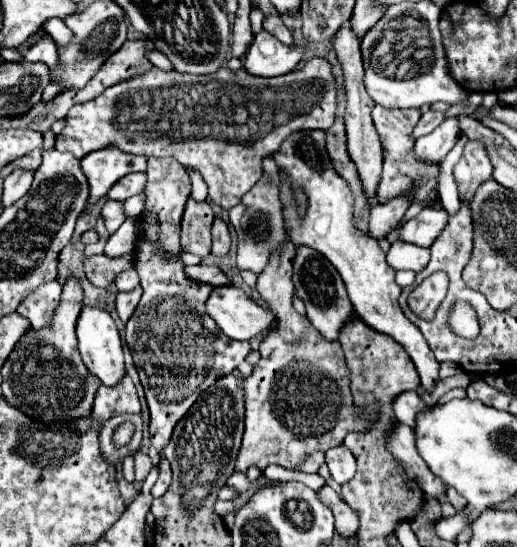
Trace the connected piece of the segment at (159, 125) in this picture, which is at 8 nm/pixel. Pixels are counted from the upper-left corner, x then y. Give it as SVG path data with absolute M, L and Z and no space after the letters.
M313 56L305 60L301 68L275 78L249 76L243 68L233 72L227 66L213 74L181 74L151 68L145 76L125 80L107 88L95 100L73 106L67 114L67 126L55 140L55 148L73 152L77 158L85 156L85 152L105 148L105 144L117 144L123 152L143 154L147 158L173 156L183 166L197 168L209 186L209 198L229 210L257 184L263 172L261 162L265 156L277 152L281 140L285 140L289 132L313 128L327 130L335 122L335 110L337 82L329 60L323 56Z

